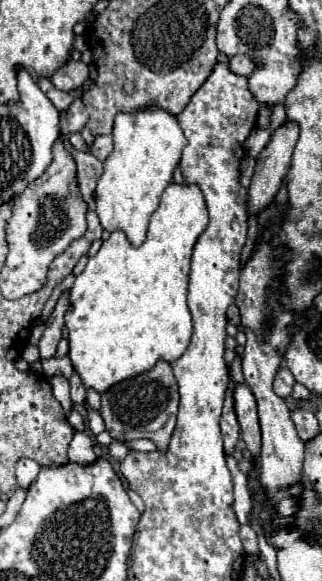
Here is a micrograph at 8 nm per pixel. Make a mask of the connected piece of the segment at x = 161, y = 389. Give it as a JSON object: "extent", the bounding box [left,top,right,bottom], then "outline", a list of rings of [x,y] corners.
{"extent":[101,361,179,451],"outline":[[[159,361],[153,369],[109,387],[101,395],[101,417],[105,421],[107,433],[115,441],[151,439],[155,441],[157,449],[165,451],[175,427],[177,405],[179,405],[179,393],[171,365],[167,361]]]}

